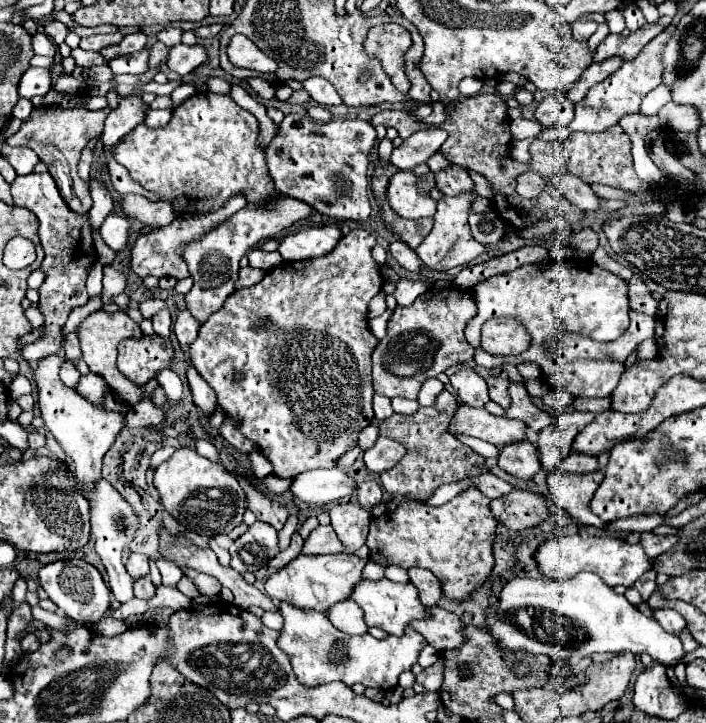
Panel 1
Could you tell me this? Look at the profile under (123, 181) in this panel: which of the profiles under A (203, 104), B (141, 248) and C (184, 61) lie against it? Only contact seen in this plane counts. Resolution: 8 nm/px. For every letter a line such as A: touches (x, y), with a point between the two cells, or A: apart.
A: touches (132, 177)
B: apart
C: apart

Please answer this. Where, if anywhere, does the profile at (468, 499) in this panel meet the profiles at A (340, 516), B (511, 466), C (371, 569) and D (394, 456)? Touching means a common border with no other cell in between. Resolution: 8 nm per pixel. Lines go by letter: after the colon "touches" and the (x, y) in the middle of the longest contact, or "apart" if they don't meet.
A: touches (367, 532)
B: apart
C: touches (377, 563)
D: apart

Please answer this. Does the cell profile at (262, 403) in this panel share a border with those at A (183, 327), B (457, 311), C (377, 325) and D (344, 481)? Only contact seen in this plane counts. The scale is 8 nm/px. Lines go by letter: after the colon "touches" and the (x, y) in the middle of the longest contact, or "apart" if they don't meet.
A: touches (197, 336)
B: touches (371, 367)
C: touches (371, 330)
D: touches (314, 468)

